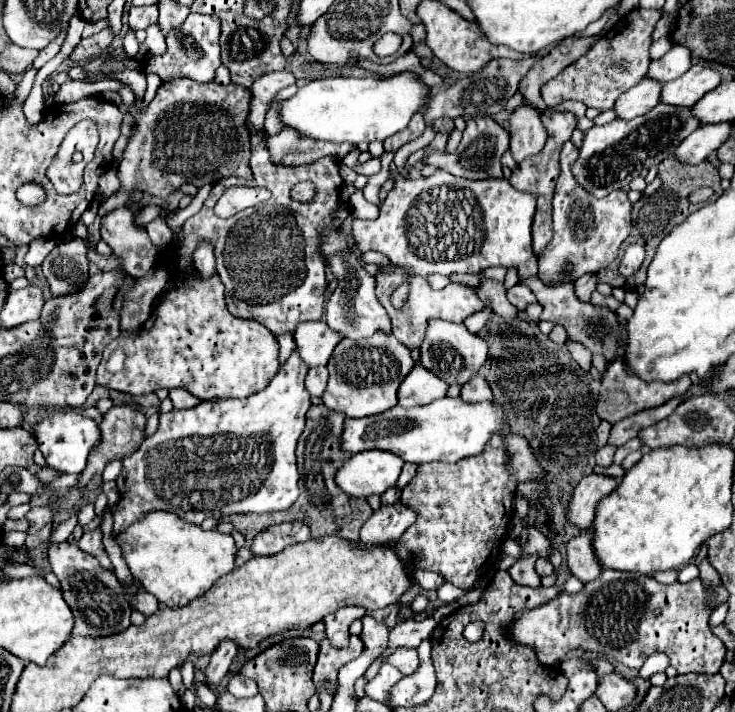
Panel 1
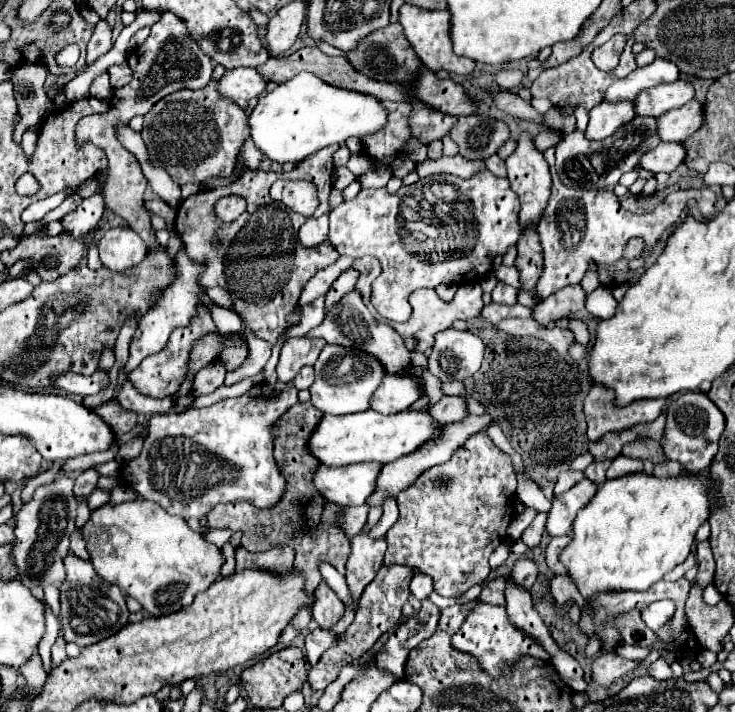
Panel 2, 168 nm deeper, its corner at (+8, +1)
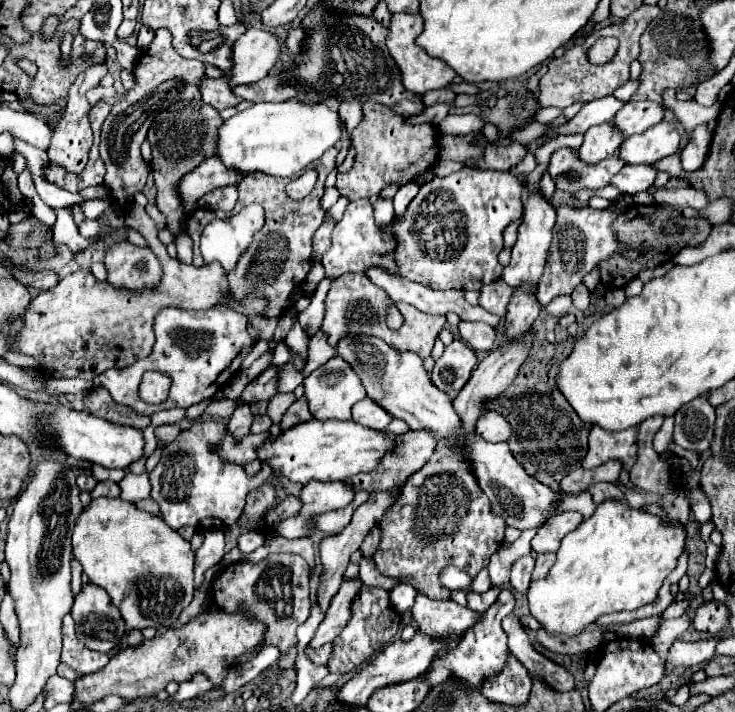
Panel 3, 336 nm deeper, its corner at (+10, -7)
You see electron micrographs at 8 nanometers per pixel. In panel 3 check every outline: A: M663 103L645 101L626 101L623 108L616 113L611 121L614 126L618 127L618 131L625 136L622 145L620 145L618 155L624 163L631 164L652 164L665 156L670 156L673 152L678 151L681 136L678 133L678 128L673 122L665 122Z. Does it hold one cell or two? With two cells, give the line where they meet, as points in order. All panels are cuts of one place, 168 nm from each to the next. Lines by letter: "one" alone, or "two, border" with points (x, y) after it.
A: two, border (663, 121), (647, 127), (640, 133), (625, 137)

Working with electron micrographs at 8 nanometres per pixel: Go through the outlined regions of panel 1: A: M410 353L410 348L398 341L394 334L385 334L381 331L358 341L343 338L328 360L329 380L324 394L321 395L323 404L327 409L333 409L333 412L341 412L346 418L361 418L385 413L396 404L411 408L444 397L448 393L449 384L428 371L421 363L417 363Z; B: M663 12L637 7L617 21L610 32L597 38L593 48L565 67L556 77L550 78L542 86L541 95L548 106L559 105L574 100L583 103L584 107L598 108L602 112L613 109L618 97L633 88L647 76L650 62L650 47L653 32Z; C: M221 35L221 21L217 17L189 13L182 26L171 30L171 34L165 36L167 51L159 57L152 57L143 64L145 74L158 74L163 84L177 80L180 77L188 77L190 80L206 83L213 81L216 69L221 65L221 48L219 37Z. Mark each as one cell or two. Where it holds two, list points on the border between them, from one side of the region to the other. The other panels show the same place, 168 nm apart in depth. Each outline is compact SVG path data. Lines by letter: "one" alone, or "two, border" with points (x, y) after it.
A: two, border (416, 362), (398, 386), (398, 403)
B: one
C: one

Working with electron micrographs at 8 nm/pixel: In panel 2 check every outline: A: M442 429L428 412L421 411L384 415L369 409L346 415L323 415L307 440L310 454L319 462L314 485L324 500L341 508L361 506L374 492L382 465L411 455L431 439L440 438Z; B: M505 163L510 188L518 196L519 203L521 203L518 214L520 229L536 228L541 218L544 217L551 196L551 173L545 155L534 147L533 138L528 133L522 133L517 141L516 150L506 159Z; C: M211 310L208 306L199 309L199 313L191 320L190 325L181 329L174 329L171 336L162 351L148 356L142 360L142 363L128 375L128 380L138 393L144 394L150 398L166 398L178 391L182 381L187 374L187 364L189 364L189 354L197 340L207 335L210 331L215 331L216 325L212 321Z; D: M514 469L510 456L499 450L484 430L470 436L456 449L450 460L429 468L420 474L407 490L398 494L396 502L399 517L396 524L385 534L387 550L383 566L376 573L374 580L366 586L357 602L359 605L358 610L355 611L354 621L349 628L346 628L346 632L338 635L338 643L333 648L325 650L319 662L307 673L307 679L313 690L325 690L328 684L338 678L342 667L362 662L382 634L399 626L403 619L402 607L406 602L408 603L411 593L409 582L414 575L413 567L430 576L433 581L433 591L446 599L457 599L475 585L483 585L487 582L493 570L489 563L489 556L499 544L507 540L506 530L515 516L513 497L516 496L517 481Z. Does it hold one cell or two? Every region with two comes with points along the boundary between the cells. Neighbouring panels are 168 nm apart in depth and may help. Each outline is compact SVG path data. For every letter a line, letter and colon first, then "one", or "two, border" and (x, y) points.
A: two, border (383, 464), (373, 461), (361, 461), (340, 466), (319, 465)
B: one
C: one
D: two, border (383, 565), (400, 564), (408, 565), (411, 568)

